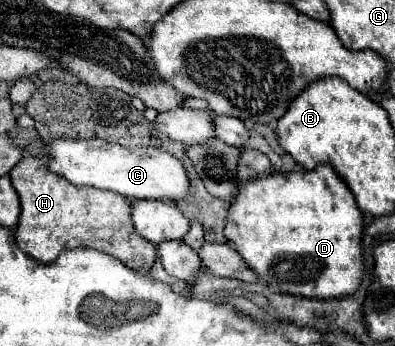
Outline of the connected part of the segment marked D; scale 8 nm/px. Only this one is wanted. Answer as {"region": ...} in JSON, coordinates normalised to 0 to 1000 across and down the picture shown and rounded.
{"region":[[[808,474],[797,491],[777,497],[737,497],[737,503],[706,503],[706,497],[686,497],[676,509],[656,509],[625,532],[615,532],[605,543],[605,561],[580,607],[580,642],[570,653],[570,682],[575,694],[590,705],[590,717],[610,734],[610,746],[625,757],[625,769],[635,780],[646,780],[671,815],[681,821],[706,821],[711,844],[722,850],[742,850],[742,855],[772,855],[772,861],[803,861],[803,867],[833,867],[833,861],[873,861],[904,844],[904,832],[919,815],[924,798],[924,763],[919,763],[919,717],[914,717],[914,676],[919,676],[919,618],[909,613],[909,595],[899,590],[899,572],[889,572],[889,555],[878,543],[878,532],[868,532],[868,520],[858,520],[858,509],[848,509],[848,491],[828,474]]]}

